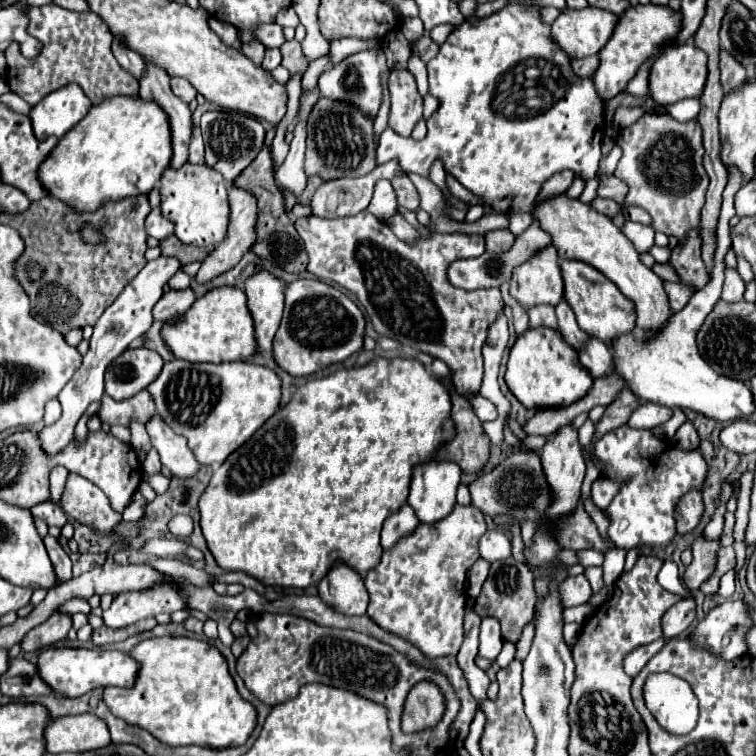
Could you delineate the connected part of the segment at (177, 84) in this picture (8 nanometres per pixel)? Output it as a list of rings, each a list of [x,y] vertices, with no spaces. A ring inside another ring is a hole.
[[[172,76],[170,78],[170,86],[172,86],[172,92],[184,100],[184,102],[190,102],[192,98],[196,98],[196,92],[194,92],[194,86],[188,82],[188,80],[182,80],[178,76]]]

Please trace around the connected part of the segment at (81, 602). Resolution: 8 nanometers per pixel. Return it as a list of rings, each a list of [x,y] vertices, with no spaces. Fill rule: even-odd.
[[[72,598],[72,600],[64,602],[58,610],[60,610],[60,612],[66,612],[66,614],[76,614],[76,612],[90,614],[90,604],[88,604],[88,600],[84,600],[84,598]]]

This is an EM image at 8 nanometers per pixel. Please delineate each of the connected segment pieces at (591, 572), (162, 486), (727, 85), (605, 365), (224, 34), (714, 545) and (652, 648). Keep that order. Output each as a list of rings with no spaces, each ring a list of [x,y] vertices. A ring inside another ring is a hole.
[[[602,567],[585,568],[584,574],[588,578],[594,594],[599,592],[603,588],[604,581],[602,580],[603,579]]]
[[[158,474],[158,476],[144,476],[144,480],[148,480],[148,484],[154,488],[156,494],[164,494],[168,490],[168,484],[170,480],[164,476],[164,474]]]
[[[720,50],[720,72],[722,72],[724,92],[730,92],[746,82],[746,68],[738,64],[734,56],[730,56],[730,52],[726,50]]]
[[[598,338],[590,340],[590,348],[586,348],[586,352],[582,352],[582,356],[578,356],[580,362],[588,368],[590,376],[596,378],[604,378],[612,374],[612,352],[606,348],[606,344]]]
[[[210,18],[210,28],[224,40],[224,42],[228,42],[230,46],[234,46],[234,48],[240,48],[240,42],[238,42],[238,38],[236,38],[236,28],[232,26],[232,24],[228,24],[228,22],[222,22],[222,20],[218,20],[218,18]]]
[[[702,536],[696,538],[696,542],[692,544],[694,560],[684,572],[684,584],[690,590],[698,590],[700,584],[710,576],[710,572],[714,570],[714,556],[718,548],[720,548],[720,542],[708,542]]]
[[[660,638],[660,640],[656,640],[656,642],[646,644],[646,646],[638,646],[634,652],[626,654],[626,658],[624,658],[624,672],[634,678],[634,676],[646,666],[646,662],[648,662],[662,646],[664,646],[664,640]]]

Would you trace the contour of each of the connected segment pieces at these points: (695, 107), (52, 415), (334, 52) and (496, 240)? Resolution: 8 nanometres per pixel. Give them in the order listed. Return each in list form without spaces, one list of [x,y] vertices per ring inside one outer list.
[[[688,98],[688,100],[680,100],[680,102],[674,102],[674,104],[666,106],[666,110],[674,120],[690,122],[690,120],[698,118],[700,102],[698,102],[698,98]]]
[[[50,400],[48,404],[46,404],[46,414],[44,414],[44,424],[46,426],[50,426],[50,424],[54,424],[56,420],[58,420],[58,416],[60,416],[60,402],[58,400]]]
[[[342,38],[342,40],[334,40],[332,42],[332,48],[330,48],[330,66],[336,66],[340,62],[344,62],[348,56],[356,54],[356,52],[362,52],[362,50],[368,50],[368,48],[378,48],[380,42],[376,40],[370,40],[370,42],[360,42],[360,40],[354,40],[354,38]]]
[[[504,228],[504,230],[492,230],[492,232],[488,232],[484,236],[484,240],[486,240],[486,250],[488,252],[498,252],[500,254],[506,248],[510,248],[510,244],[514,242],[514,234],[508,228]]]

